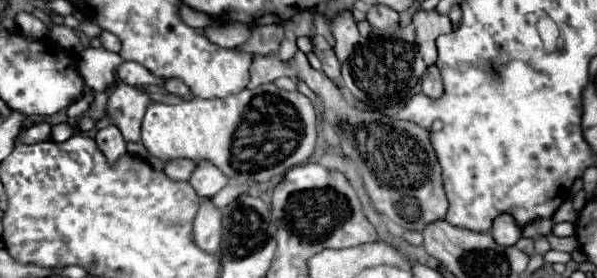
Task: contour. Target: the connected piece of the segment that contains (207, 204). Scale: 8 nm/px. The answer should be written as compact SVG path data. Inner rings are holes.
M203 198L201 208L193 222L193 242L207 254L217 254L221 242L221 212L211 204L211 198Z

